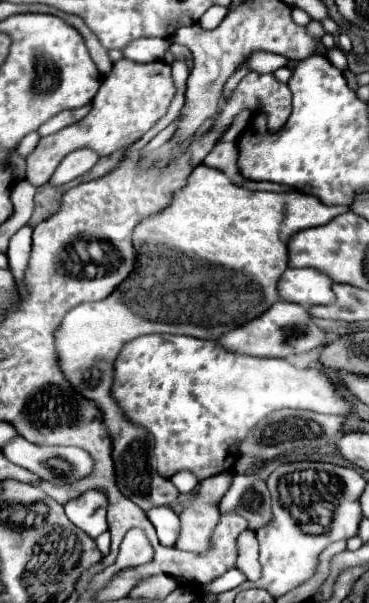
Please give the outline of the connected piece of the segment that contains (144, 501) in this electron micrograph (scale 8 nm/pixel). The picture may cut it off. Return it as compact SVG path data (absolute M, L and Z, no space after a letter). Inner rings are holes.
M198 164L190 174L188 184L182 190L174 192L170 206L158 210L154 216L146 216L142 224L132 230L132 246L136 248L134 272L130 272L130 276L108 298L98 302L82 302L64 316L60 328L54 334L58 366L66 380L72 384L72 388L86 400L98 404L98 408L102 410L104 426L108 430L108 438L112 440L116 484L120 492L134 504L138 504L142 510L168 506L178 498L180 492L168 478L158 476L152 458L152 436L146 430L130 424L124 412L114 406L114 400L110 398L114 372L112 362L118 356L116 352L128 340L154 332L172 332L202 340L216 340L224 332L260 316L274 302L280 300L276 284L288 266L286 244L290 236L298 230L322 226L346 210L348 208L328 208L320 200L314 200L314 196L306 196L300 192L276 194L238 188L226 178L224 172L218 172L216 168L210 168L206 164Z

